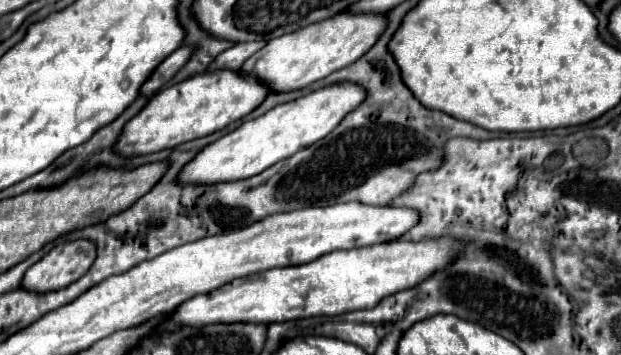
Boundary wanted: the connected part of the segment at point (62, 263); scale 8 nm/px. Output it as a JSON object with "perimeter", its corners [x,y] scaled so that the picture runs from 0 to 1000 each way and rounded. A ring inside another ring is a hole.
{"perimeter":[[[119,676],[87,693],[64,738],[39,772],[35,811],[77,823],[97,817],[142,766],[155,732],[155,687],[145,676]]]}

